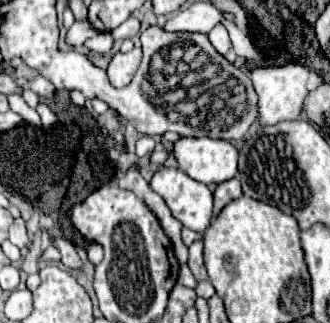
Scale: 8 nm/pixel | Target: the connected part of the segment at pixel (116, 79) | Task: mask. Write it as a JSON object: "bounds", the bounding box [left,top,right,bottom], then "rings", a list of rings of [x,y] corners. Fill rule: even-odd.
{"bounds":[107,48,141,88],"rings":[[[133,48],[127,54],[117,52],[111,58],[109,68],[107,68],[107,76],[109,76],[111,84],[117,88],[125,88],[131,82],[131,78],[135,76],[139,64],[141,64],[141,48]]]}

